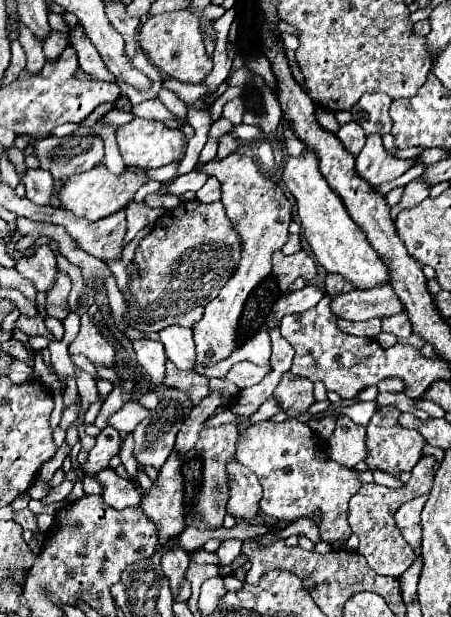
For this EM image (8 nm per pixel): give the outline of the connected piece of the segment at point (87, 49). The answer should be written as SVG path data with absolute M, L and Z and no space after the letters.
M75 27L69 31L69 43L77 49L79 67L85 73L89 73L93 79L99 79L99 81L115 81L113 73L107 71L103 59L99 57L97 49L93 47L91 39L85 35L85 31L81 27Z

